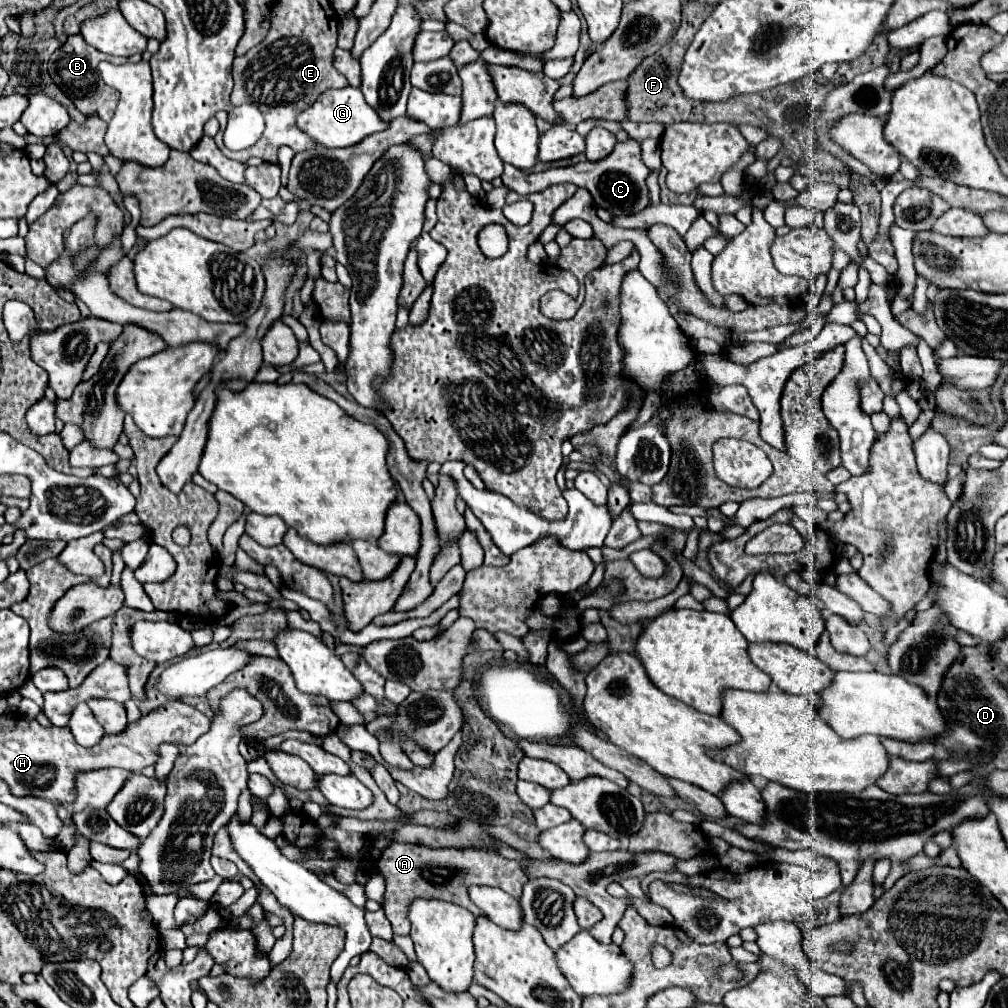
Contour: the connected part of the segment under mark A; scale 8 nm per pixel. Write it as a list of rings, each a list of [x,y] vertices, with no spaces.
[[[392,842],[380,860],[368,860],[364,858],[364,868],[366,872],[382,872],[386,878],[386,902],[384,902],[384,912],[386,918],[390,920],[392,928],[396,934],[408,934],[410,932],[410,920],[408,920],[408,908],[410,902],[416,898],[436,898],[444,902],[454,902],[458,906],[468,908],[474,916],[484,916],[482,910],[478,910],[470,896],[468,888],[478,884],[478,886],[494,886],[500,890],[506,890],[512,896],[520,896],[524,884],[528,882],[526,872],[522,870],[520,862],[506,860],[500,854],[488,854],[484,850],[474,850],[474,848],[428,848],[420,844],[400,844]]]

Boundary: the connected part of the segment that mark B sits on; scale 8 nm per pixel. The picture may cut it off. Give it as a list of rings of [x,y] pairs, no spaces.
[[[74,34],[74,36],[68,36],[66,44],[54,52],[48,60],[48,74],[52,76],[54,84],[74,102],[74,106],[84,114],[84,116],[98,116],[102,118],[104,122],[110,122],[110,118],[114,116],[114,110],[116,110],[116,104],[120,100],[120,94],[118,90],[106,86],[98,74],[98,64],[106,60],[106,62],[112,62],[112,64],[126,64],[126,62],[140,62],[142,56],[136,54],[136,56],[130,56],[130,58],[118,58],[118,56],[106,56],[102,54],[100,50],[94,50],[90,44],[84,42],[84,38],[80,34]]]

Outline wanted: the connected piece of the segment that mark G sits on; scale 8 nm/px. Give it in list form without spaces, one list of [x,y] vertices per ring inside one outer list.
[[[348,86],[342,90],[328,90],[326,94],[322,94],[318,102],[314,102],[314,106],[306,108],[298,116],[298,128],[326,148],[348,148],[362,142],[370,134],[386,130],[388,122],[384,122],[378,116],[378,112],[366,104],[358,88]]]

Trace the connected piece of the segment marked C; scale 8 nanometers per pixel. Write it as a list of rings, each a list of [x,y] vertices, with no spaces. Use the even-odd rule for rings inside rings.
[[[628,138],[624,142],[618,142],[616,148],[612,150],[612,154],[608,158],[604,158],[602,162],[582,162],[582,164],[568,166],[568,168],[550,168],[540,174],[528,174],[510,164],[504,164],[502,182],[504,182],[504,186],[508,186],[508,190],[518,192],[518,194],[542,192],[544,188],[548,188],[552,184],[572,182],[580,188],[586,188],[592,194],[596,206],[608,210],[614,216],[626,216],[626,214],[636,214],[650,204],[650,194],[648,194],[648,186],[646,186],[648,174],[650,174],[650,170],[646,170],[644,162],[640,158],[640,142],[634,138]]]

